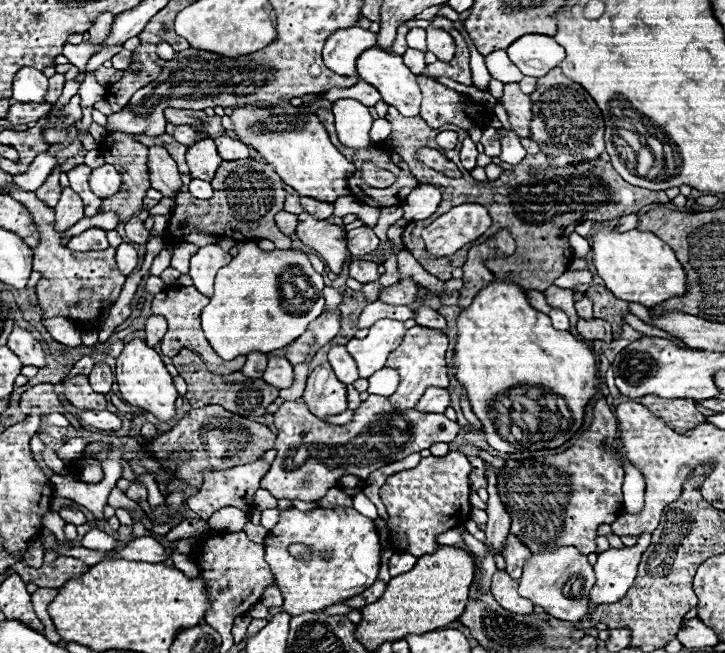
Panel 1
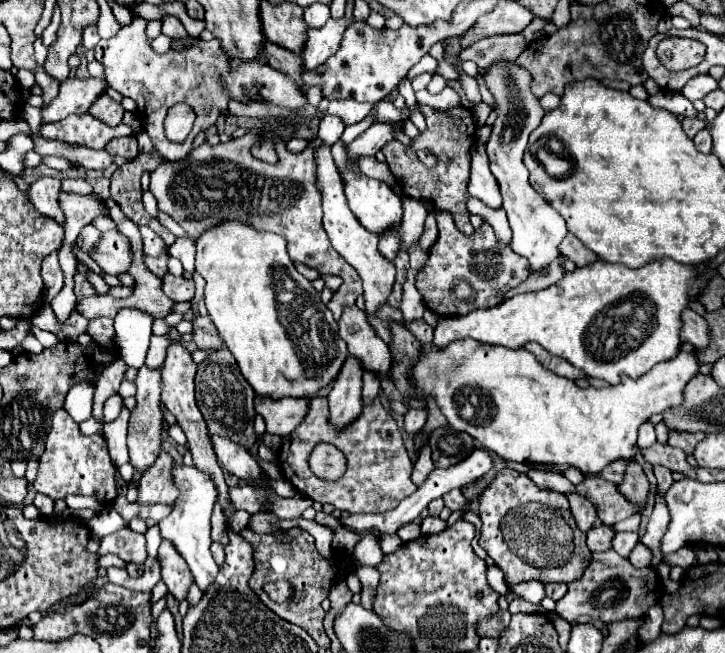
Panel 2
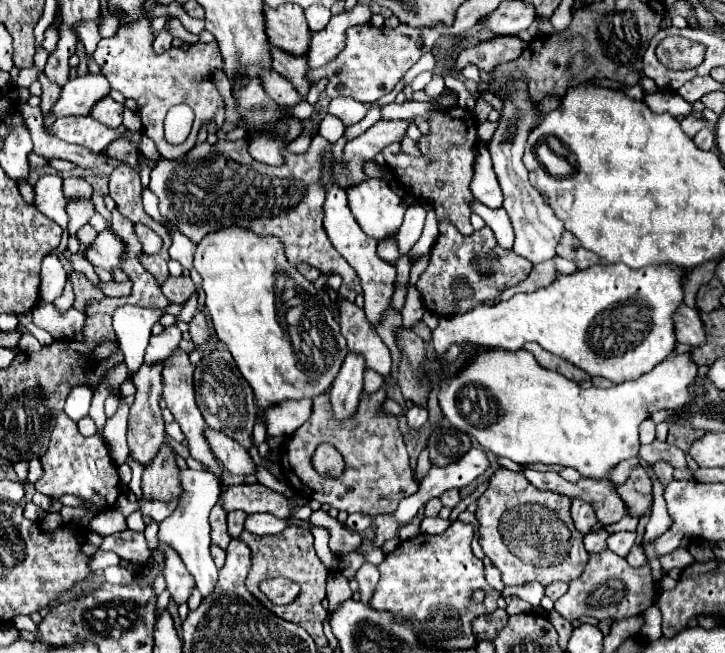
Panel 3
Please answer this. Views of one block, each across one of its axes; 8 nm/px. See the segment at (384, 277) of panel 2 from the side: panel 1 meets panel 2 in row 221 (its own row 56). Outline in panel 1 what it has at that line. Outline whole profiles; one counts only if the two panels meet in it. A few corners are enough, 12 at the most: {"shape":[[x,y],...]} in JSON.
{"shape":[[364,28],[332,32],[324,62],[340,76],[356,76],[356,58],[376,44]]}

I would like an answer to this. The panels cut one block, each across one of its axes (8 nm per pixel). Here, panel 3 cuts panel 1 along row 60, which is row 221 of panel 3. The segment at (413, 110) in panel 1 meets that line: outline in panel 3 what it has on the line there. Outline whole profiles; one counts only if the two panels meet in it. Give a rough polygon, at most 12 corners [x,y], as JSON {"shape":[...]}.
{"shape":[[368,178],[348,204],[364,234],[398,234],[404,200],[388,182]]}

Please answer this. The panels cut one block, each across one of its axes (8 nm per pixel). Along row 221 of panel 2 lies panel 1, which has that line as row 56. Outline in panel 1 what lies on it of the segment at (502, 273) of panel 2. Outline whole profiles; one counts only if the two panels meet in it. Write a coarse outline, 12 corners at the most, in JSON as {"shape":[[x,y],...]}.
{"shape":[[426,28],[428,52],[449,62],[449,49],[454,48],[452,36],[434,28]]}

